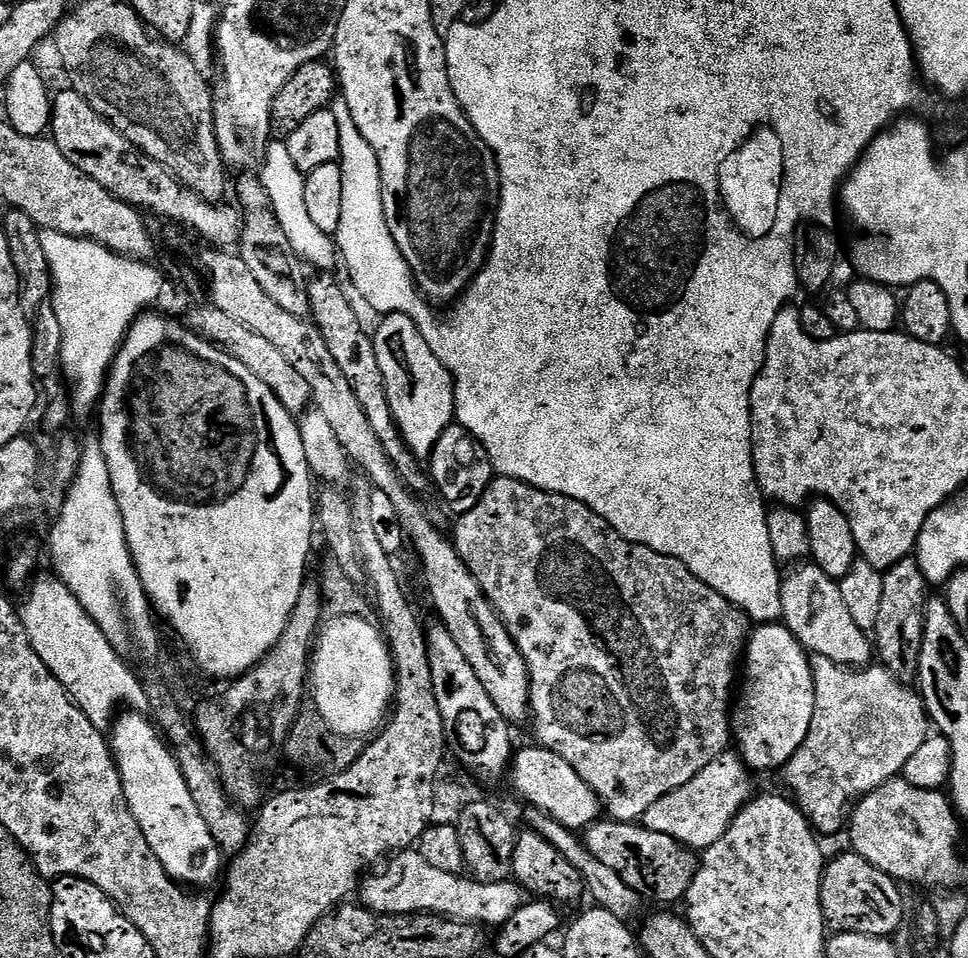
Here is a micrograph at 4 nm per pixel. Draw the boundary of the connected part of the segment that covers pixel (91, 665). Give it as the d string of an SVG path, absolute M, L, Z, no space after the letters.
M49 574L38 580L27 589L24 608L22 604L19 609L20 622L38 658L42 658L54 678L62 682L72 701L101 730L113 723L119 704L125 704L123 707L133 712L147 713L147 687L140 685L139 678L128 669L125 657L116 651L106 634L102 634L82 602L78 602L59 576Z

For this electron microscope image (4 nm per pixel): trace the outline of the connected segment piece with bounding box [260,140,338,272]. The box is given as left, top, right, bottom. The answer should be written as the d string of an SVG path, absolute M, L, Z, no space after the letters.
M274 140L269 143L267 156L260 168L260 177L263 185L270 194L271 206L279 225L289 238L291 246L309 267L316 267L316 270L328 272L338 262L338 249L333 237L330 237L319 230L318 226L311 221L307 213L305 196L305 173L298 170L298 166L291 159L287 143L282 140Z

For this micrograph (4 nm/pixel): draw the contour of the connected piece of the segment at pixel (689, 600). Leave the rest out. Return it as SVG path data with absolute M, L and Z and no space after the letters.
M497 475L493 478L478 506L459 516L455 522L454 543L462 562L466 562L470 574L474 574L478 586L484 591L484 597L500 615L502 623L508 627L508 633L528 667L530 725L536 731L535 743L566 758L566 762L570 762L570 766L578 770L578 778L582 778L582 782L586 782L586 786L594 790L603 811L611 819L621 822L639 821L646 810L650 810L650 806L658 802L658 798L666 798L666 794L686 786L690 778L706 770L710 762L719 760L723 752L729 751L730 741L733 739L730 709L734 704L734 685L738 680L738 665L746 651L750 635L748 615L737 604L722 598L718 590L710 590L710 586L690 574L690 570L686 570L686 566L682 566L678 558L658 554L658 550L650 550L650 546L642 546L622 538L622 534L618 534L618 530L614 530L610 522L594 514L590 506L562 494L535 488L509 476Z

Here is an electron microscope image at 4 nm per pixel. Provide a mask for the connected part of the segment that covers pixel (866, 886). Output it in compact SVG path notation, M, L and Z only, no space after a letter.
M851 850L827 861L824 866L824 922L833 933L849 932L881 938L891 937L904 924L901 885L878 866L870 866Z

